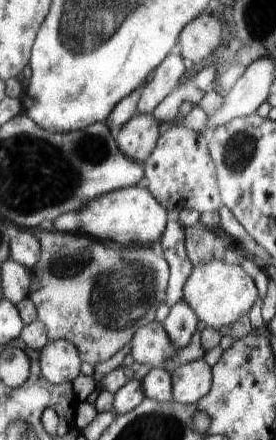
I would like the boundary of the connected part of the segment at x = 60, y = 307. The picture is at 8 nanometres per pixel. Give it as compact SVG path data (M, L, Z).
M37 231L35 238L39 241L41 255L36 265L31 267L30 273L30 294L28 299L33 301L37 311L37 320L45 327L49 342L57 340L65 340L71 342L75 349L78 349L79 357L82 358L82 363L89 363L89 365L96 365L113 357L121 347L129 345L129 341L134 339L135 332L144 325L150 324L155 319L155 309L159 307L159 303L166 301L165 289L167 289L167 277L169 277L169 262L165 255L160 253L157 248L150 246L120 246L117 247L107 242L95 240L90 236L80 232L61 232L55 231Z

